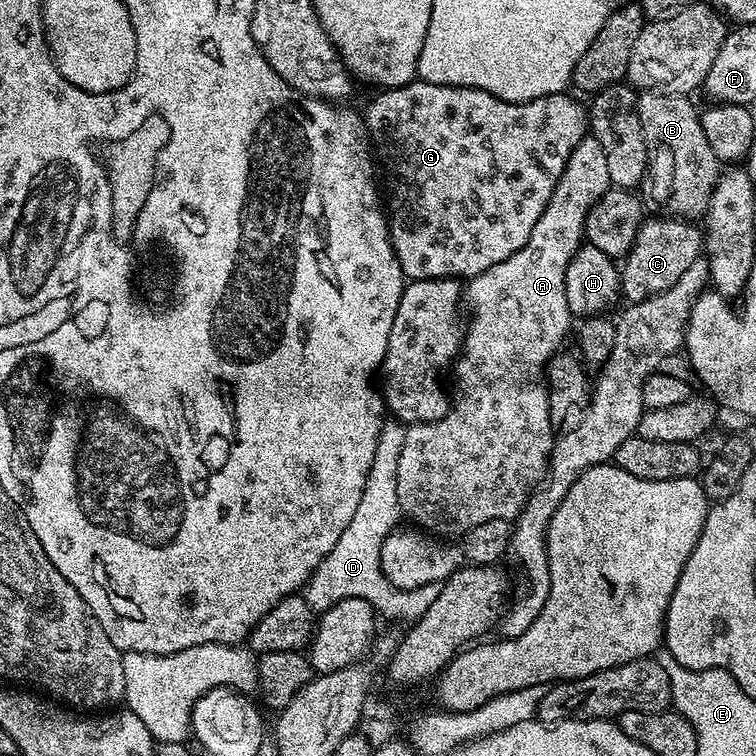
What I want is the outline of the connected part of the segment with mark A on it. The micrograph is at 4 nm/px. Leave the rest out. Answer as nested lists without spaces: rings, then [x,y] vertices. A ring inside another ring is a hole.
[[[591,134],[585,136],[578,146],[570,154],[570,158],[564,167],[562,178],[554,186],[554,194],[538,222],[534,222],[534,230],[522,246],[510,258],[490,266],[482,274],[471,277],[466,284],[466,308],[472,311],[472,321],[467,321],[466,331],[462,337],[460,345],[460,355],[454,361],[454,373],[456,372],[456,392],[454,388],[454,399],[446,415],[440,420],[431,420],[429,424],[409,424],[406,428],[406,443],[402,445],[402,455],[398,457],[398,502],[401,513],[408,516],[417,529],[429,534],[435,534],[440,538],[460,538],[474,526],[482,526],[482,522],[491,520],[515,521],[520,515],[520,511],[526,506],[529,496],[536,491],[538,485],[545,479],[548,471],[548,459],[552,456],[552,446],[554,443],[554,429],[550,422],[550,410],[548,409],[548,385],[546,383],[546,369],[548,359],[555,356],[557,352],[565,347],[564,339],[568,336],[568,327],[574,323],[574,317],[570,306],[566,302],[566,266],[574,258],[576,251],[582,247],[586,240],[586,225],[588,223],[588,212],[596,206],[597,200],[605,196],[609,188],[610,170],[606,166],[606,154],[602,146]]]

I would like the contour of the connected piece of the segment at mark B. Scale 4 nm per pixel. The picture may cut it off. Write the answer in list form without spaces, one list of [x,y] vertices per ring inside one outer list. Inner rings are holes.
[[[640,92],[636,102],[642,118],[642,134],[651,153],[647,179],[650,184],[652,180],[654,191],[664,192],[667,211],[680,218],[700,218],[707,213],[712,191],[722,171],[720,159],[710,150],[710,142],[706,142],[700,112],[690,101],[688,96]]]

